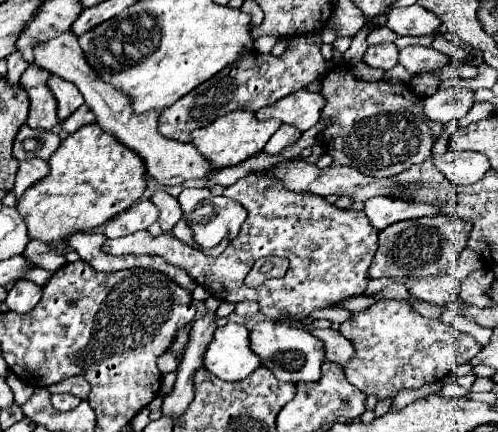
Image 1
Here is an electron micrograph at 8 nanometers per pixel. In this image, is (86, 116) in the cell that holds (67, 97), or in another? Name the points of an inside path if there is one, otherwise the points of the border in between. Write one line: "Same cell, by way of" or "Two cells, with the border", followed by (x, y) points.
Two cells, with the border (61, 123), (62, 121), (65, 121), (70, 115), (72, 115), (72, 113), (74, 113), (76, 109), (79, 109), (83, 104), (85, 104)

